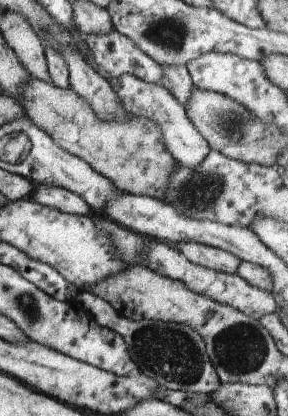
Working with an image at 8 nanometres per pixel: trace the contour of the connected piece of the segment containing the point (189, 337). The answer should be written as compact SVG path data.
M80 292L75 303L101 327L118 333L126 343L135 367L158 386L166 390L181 390L196 395L212 395L221 385L216 369L210 362L201 336L188 325L142 318L130 320L116 313L112 305L88 292Z

